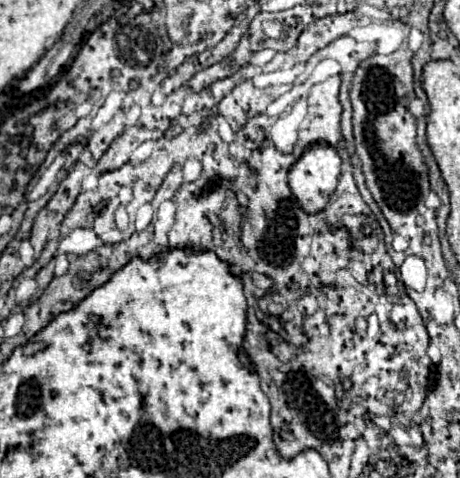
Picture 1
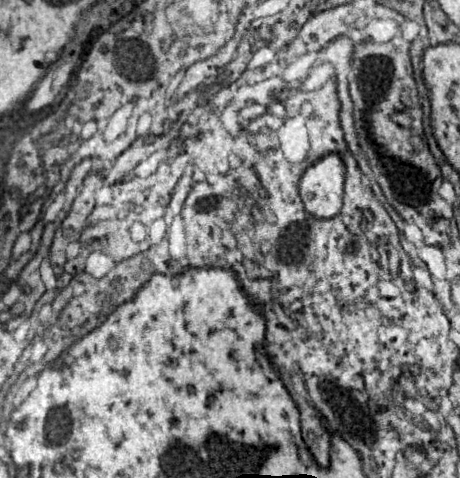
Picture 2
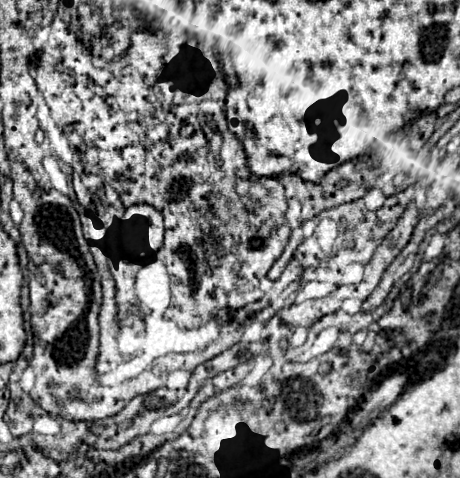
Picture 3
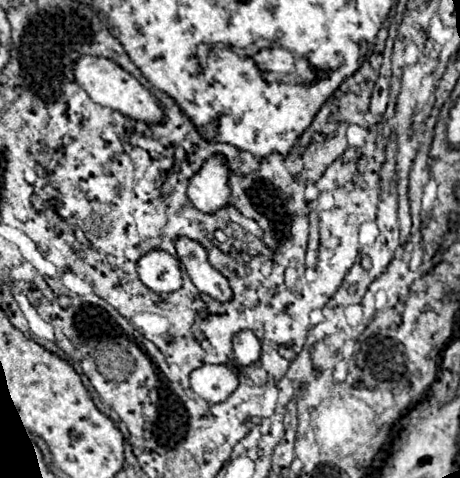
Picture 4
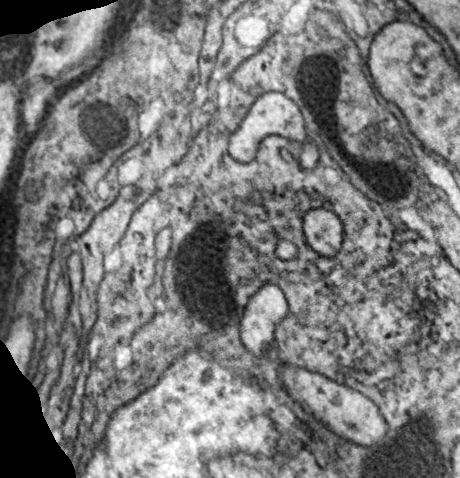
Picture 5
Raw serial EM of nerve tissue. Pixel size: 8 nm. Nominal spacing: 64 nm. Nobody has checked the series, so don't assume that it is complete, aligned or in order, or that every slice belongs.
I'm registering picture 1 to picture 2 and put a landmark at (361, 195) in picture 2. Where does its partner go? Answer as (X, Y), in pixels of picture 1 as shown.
(347, 201)

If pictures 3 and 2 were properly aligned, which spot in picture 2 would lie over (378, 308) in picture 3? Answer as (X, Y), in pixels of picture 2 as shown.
(74, 164)

